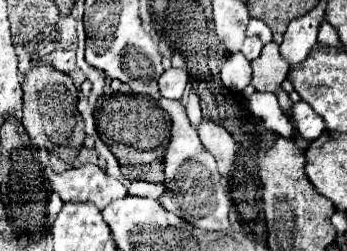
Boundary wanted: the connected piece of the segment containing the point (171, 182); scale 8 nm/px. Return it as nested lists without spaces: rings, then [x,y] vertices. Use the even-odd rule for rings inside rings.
[[[160,97],[157,103],[169,114],[172,121],[171,141],[163,156],[165,192],[159,200],[161,206],[167,212],[177,214],[179,218],[183,218],[195,228],[201,228],[207,232],[227,230],[231,226],[229,222],[231,198],[225,192],[225,182],[223,182],[223,176],[217,172],[215,158],[202,146],[196,129],[191,126],[186,111],[179,101]]]

